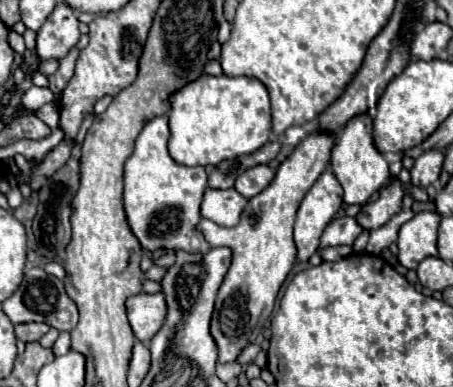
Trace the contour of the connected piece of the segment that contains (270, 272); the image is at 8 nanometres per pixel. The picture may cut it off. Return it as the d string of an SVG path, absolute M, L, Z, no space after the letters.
M313 130L307 138L293 148L293 152L279 164L271 184L257 196L247 200L241 220L233 228L219 226L211 220L201 220L199 230L203 232L209 246L231 248L233 260L231 268L219 288L215 312L211 320L211 334L219 346L219 362L233 362L239 352L251 342L251 334L263 308L275 304L277 294L295 264L295 242L293 242L293 222L295 212L313 186L313 182L327 170L331 160L331 150L335 144L335 134L327 130Z

